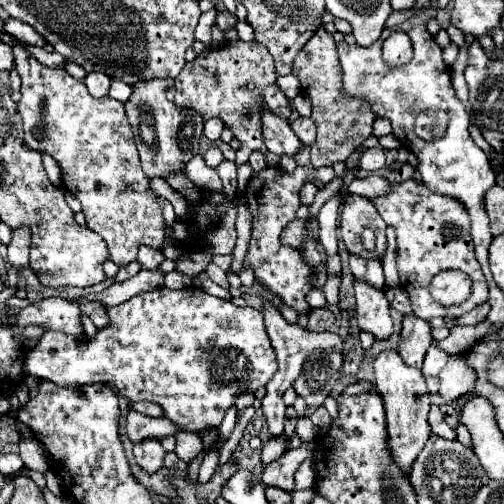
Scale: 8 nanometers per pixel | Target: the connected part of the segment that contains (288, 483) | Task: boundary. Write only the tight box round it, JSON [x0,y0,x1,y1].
[262,443,316,493]

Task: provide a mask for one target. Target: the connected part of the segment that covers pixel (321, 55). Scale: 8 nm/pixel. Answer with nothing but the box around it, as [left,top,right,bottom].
[292,27,376,167]

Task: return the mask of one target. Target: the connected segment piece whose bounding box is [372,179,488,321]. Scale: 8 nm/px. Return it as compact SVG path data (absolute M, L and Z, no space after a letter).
M408 179L398 185L392 185L386 195L374 197L372 203L376 205L386 225L392 225L396 229L400 287L410 295L412 311L418 317L422 317L424 321L446 315L460 317L488 299L488 297L470 297L460 305L444 307L430 297L430 307L428 307L428 293L430 293L428 285L432 277L444 269L460 269L464 273L470 273L472 283L486 283L480 263L474 257L468 211L464 209L464 205L460 205L460 201L456 201L454 197L442 197L440 193L432 193L432 189L428 189L422 181Z

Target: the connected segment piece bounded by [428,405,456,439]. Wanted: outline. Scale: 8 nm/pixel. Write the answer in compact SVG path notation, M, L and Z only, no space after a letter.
M432 407L430 409L430 417L428 417L428 423L430 423L430 429L434 435L438 437L444 437L444 439L456 439L456 431L444 421L442 413L440 413L440 407Z

